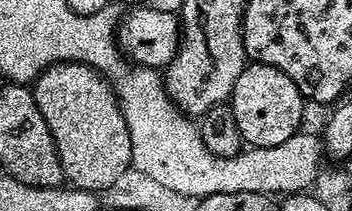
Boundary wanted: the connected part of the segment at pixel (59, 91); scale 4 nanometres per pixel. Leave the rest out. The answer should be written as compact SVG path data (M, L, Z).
M77 63L50 65L38 76L38 80L33 82L32 92L36 107L40 107L40 115L44 115L44 123L48 123L48 131L58 152L63 178L73 188L87 189L90 193L99 194L102 189L111 187L126 169L131 168L132 139L118 107L115 90L103 74Z

